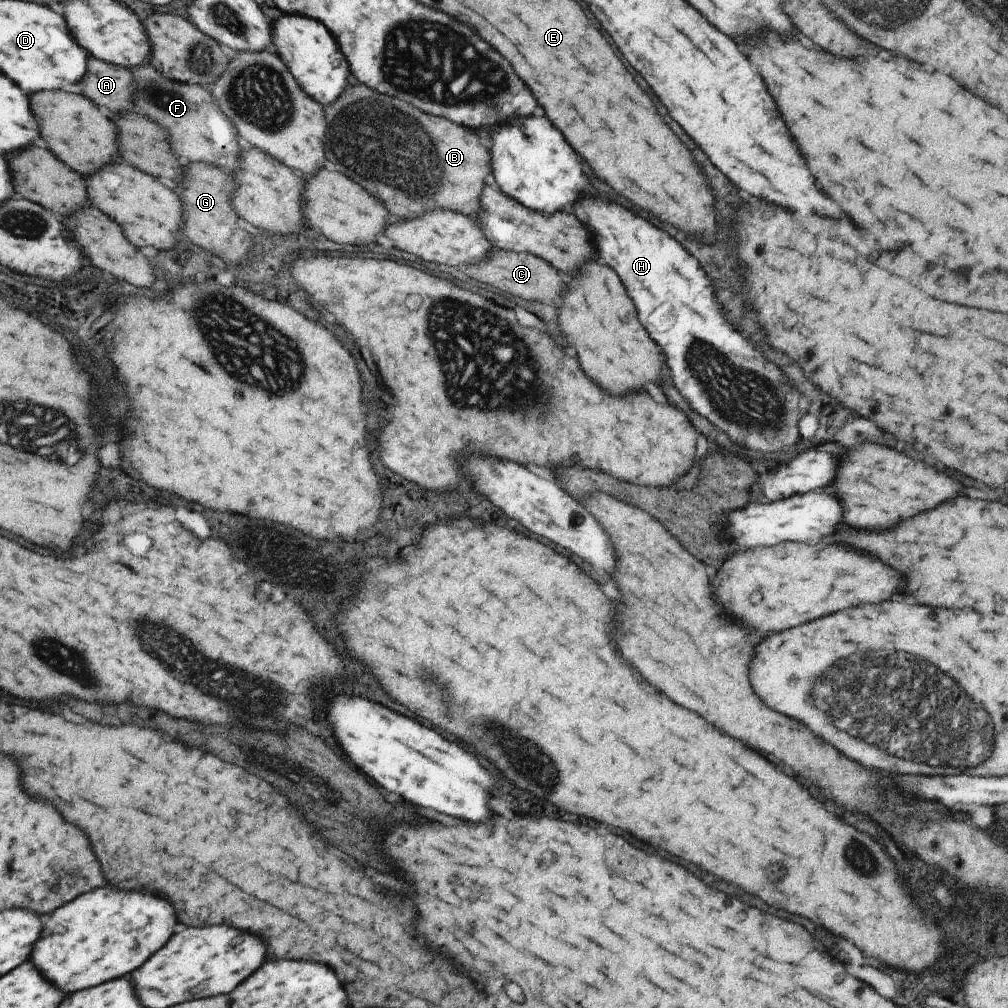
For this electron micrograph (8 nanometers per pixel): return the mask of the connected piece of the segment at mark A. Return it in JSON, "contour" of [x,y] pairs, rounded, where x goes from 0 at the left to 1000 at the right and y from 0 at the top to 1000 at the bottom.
{"contour":[[[86,54],[84,73],[78,79],[82,95],[95,106],[104,105],[112,113],[125,111],[133,106],[130,103],[130,73],[128,68],[100,62]]]}

